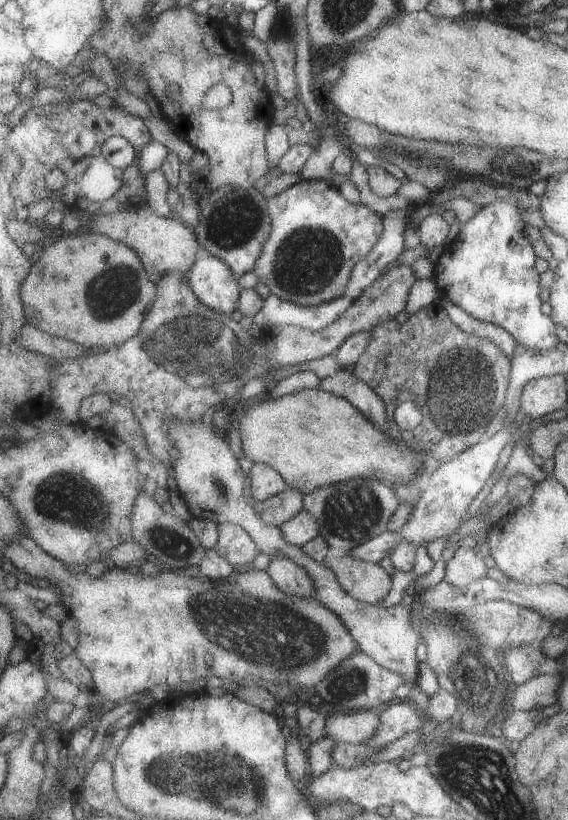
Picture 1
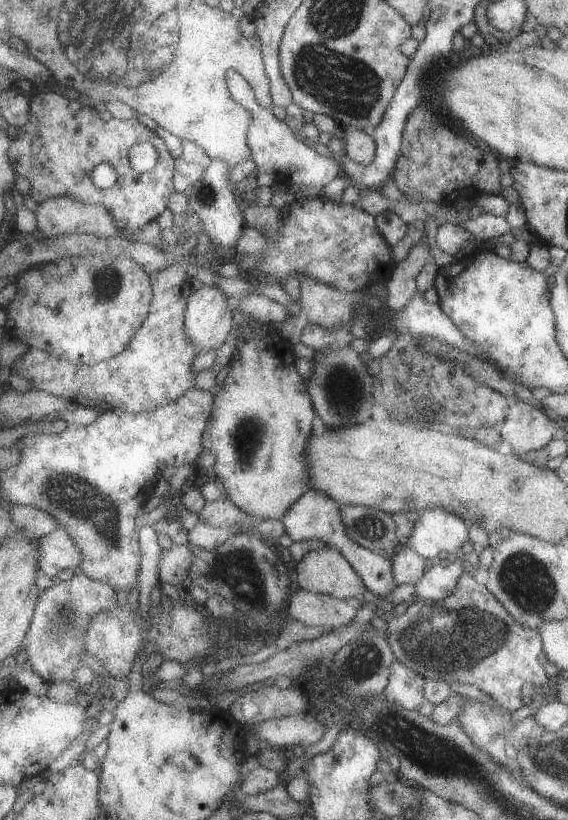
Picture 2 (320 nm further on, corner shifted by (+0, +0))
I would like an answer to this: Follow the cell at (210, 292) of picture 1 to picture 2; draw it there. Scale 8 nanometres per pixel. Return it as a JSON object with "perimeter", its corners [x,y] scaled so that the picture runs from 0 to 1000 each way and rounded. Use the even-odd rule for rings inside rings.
{"perimeter":[[[377,346],[359,348],[338,357],[331,367],[326,399],[338,422],[347,422],[347,429],[382,427],[400,417],[410,402],[414,379]]]}

